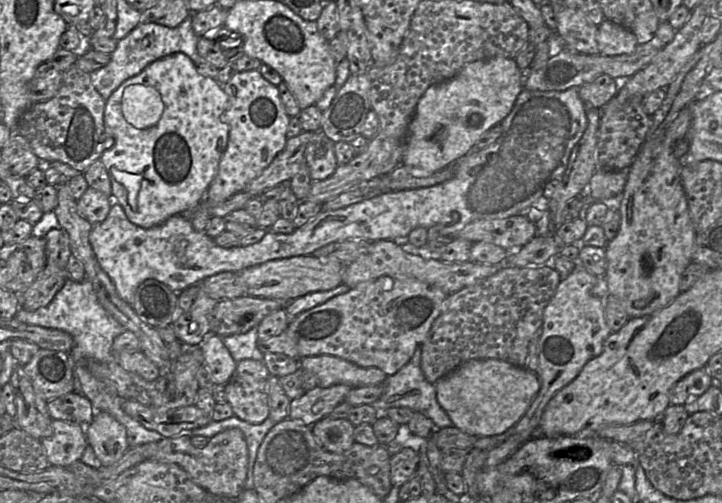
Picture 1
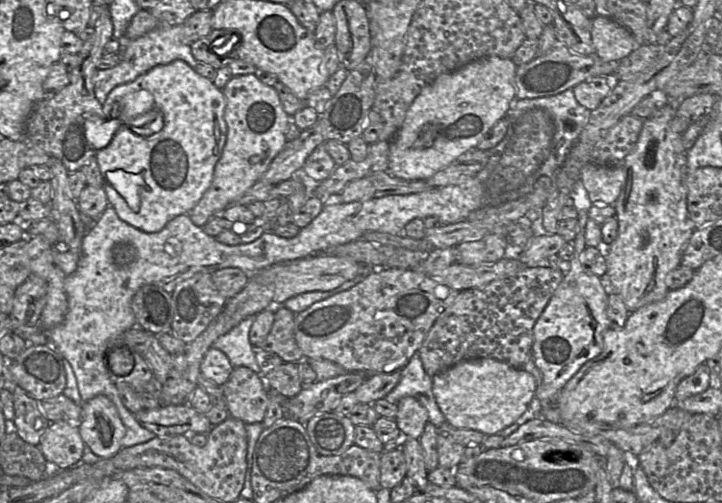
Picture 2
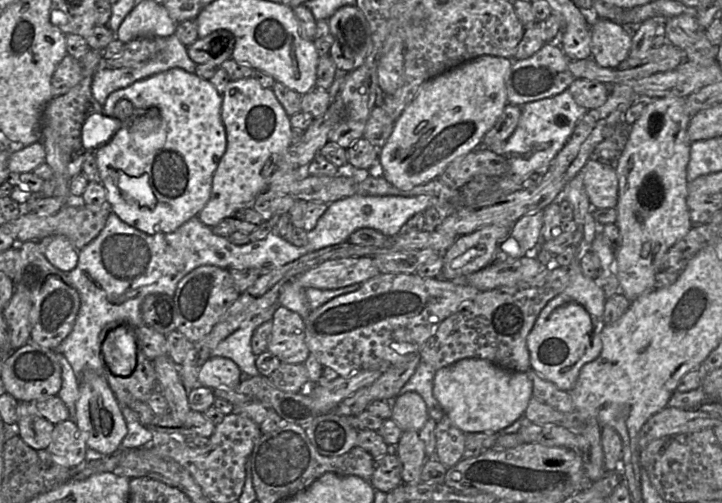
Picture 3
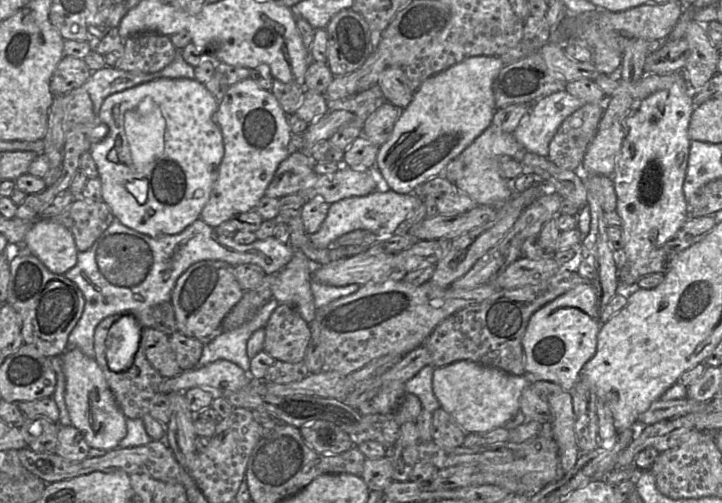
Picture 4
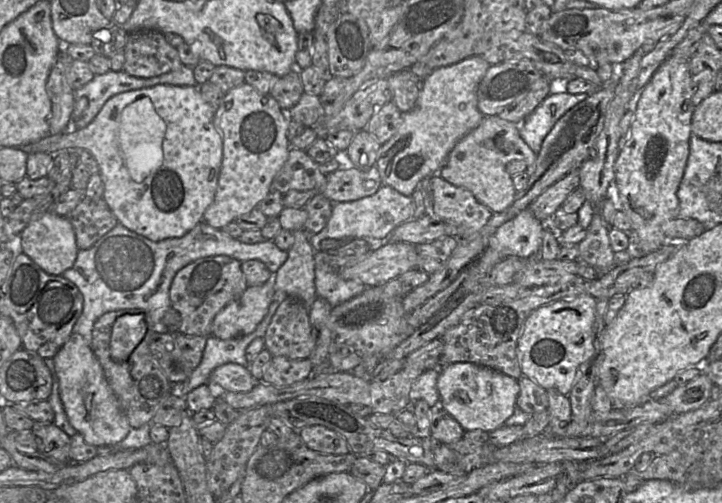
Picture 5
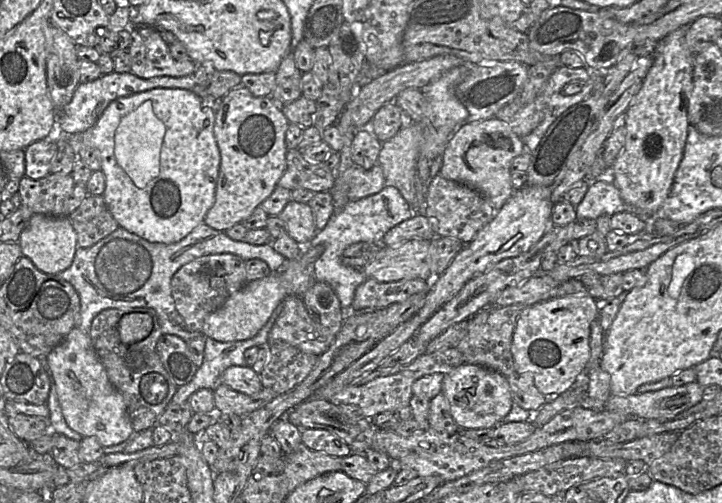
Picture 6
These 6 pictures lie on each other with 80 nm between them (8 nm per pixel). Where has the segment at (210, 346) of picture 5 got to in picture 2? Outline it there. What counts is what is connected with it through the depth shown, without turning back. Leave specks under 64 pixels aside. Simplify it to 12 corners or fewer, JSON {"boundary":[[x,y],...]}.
{"boundary":[[254,317],[220,336],[213,346],[233,367],[259,374],[256,349],[249,340]]}

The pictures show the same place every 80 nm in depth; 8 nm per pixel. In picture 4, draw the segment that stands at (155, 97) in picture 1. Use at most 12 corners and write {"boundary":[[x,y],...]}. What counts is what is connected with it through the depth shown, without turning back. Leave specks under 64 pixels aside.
{"boundary":[[196,79],[108,96],[91,144],[123,225],[200,218],[224,156]]}

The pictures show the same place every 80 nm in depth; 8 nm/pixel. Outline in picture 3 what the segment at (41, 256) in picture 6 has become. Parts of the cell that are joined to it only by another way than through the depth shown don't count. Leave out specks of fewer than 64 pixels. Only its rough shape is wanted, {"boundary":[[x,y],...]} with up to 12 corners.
{"boundary":[[61,235],[39,241],[41,252],[57,269],[69,272],[78,250]]}

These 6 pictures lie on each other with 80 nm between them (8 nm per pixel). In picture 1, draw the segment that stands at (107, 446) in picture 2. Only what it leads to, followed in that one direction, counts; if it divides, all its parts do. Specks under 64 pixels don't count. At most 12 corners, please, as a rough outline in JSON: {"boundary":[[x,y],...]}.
{"boundary":[[96,411],[85,433],[103,466],[129,449],[126,428]]}

